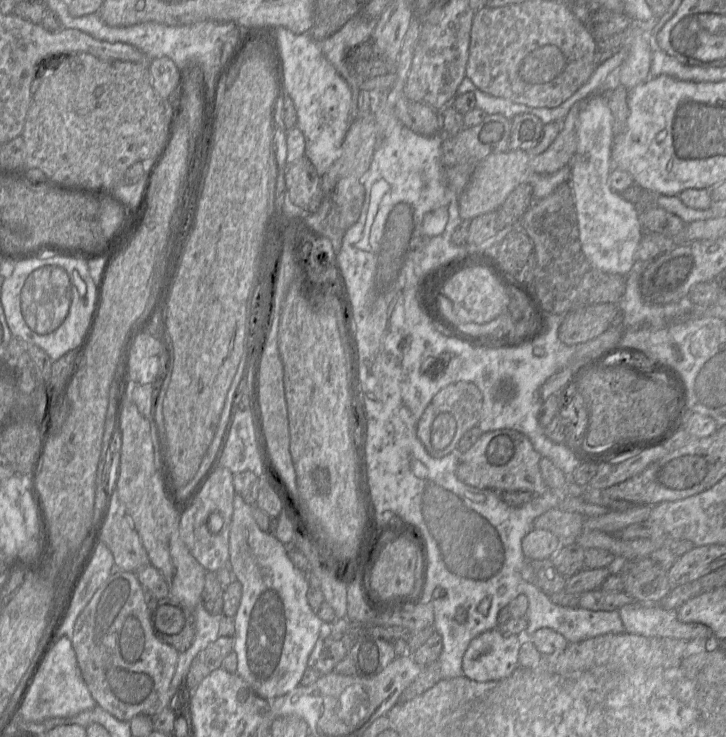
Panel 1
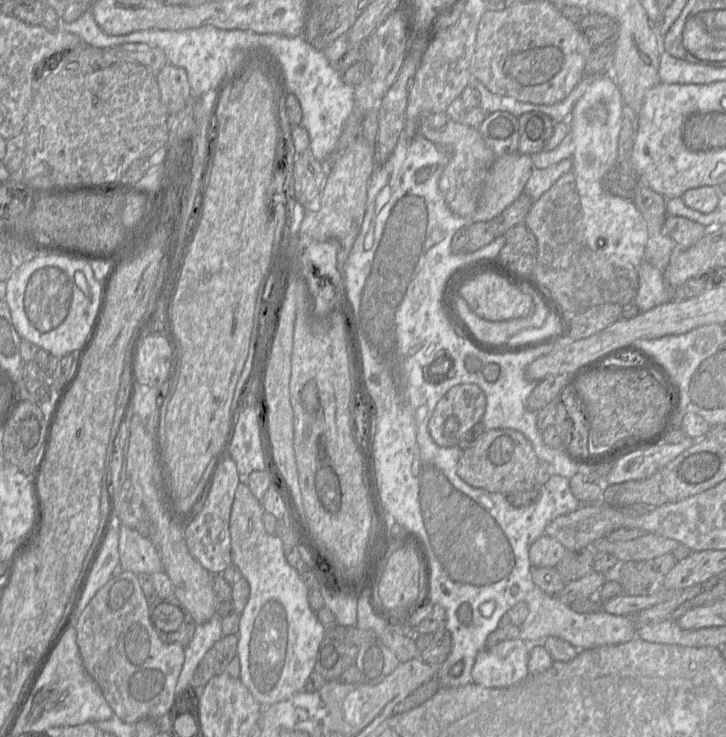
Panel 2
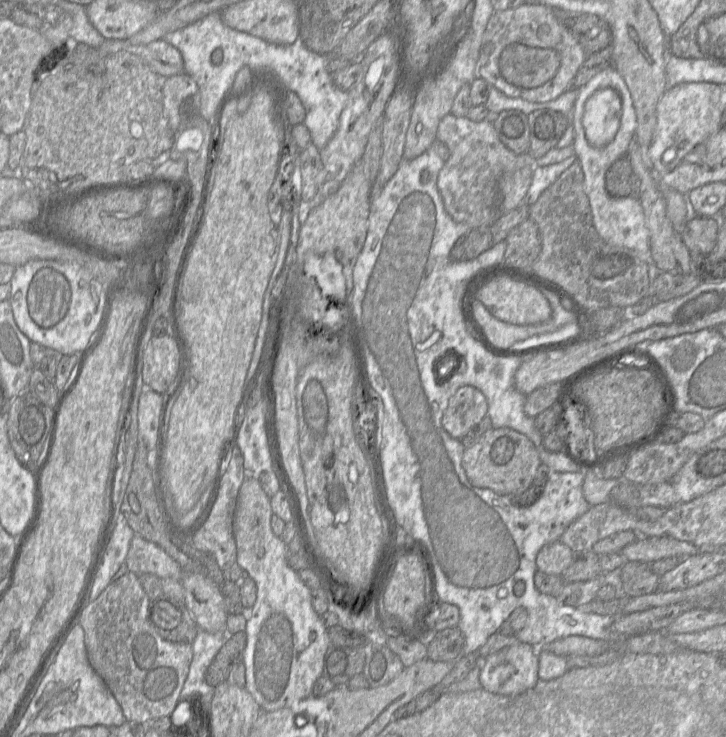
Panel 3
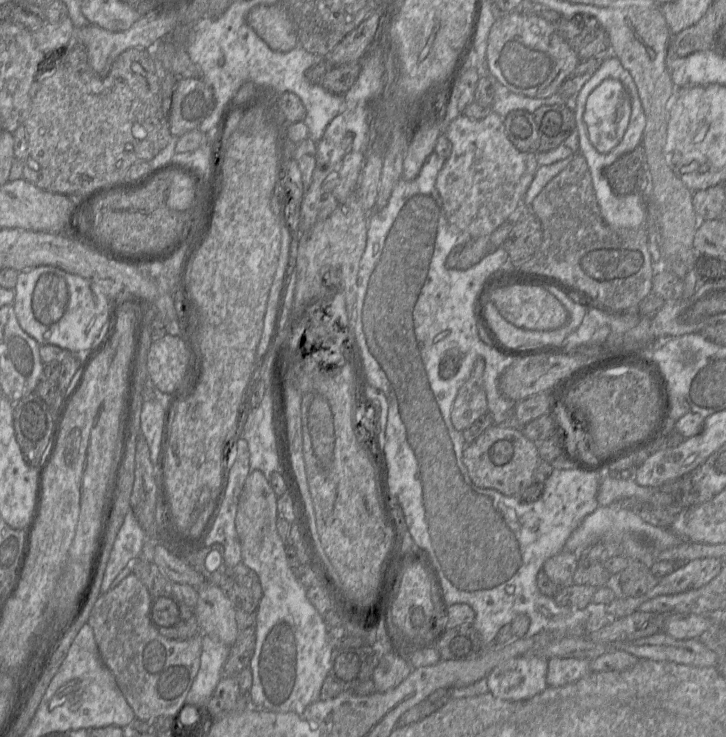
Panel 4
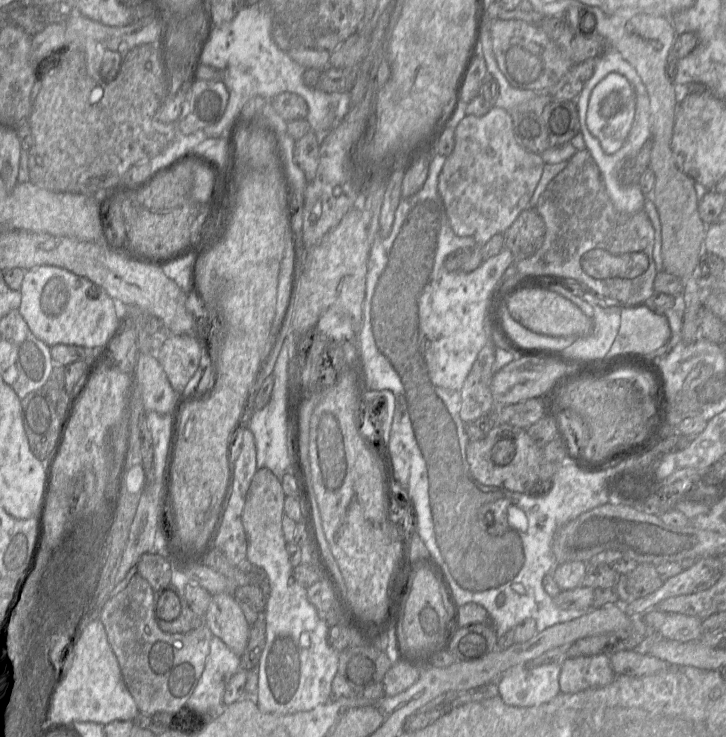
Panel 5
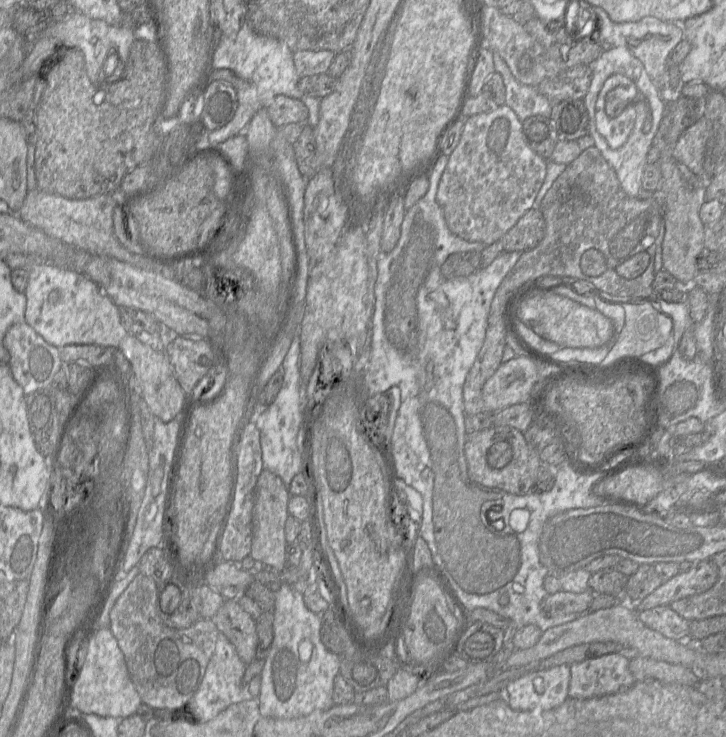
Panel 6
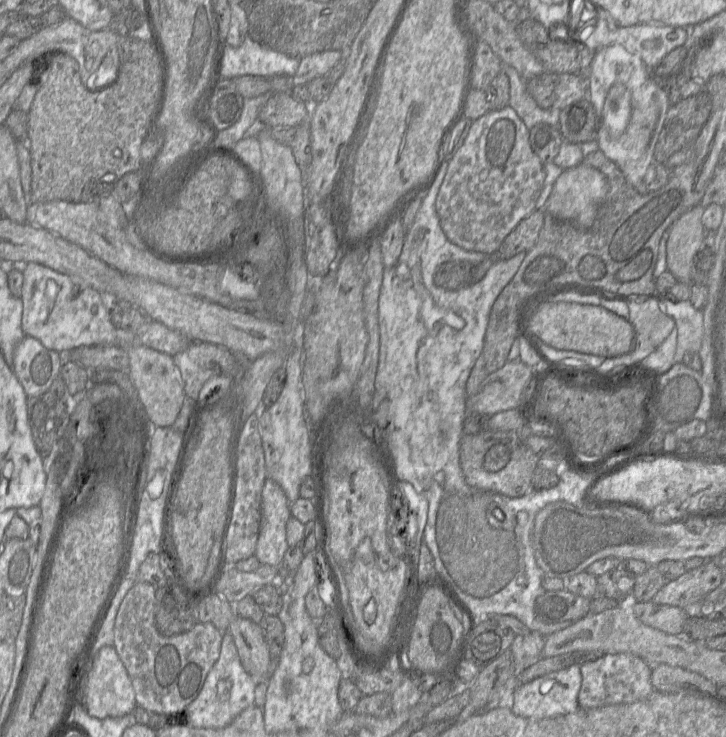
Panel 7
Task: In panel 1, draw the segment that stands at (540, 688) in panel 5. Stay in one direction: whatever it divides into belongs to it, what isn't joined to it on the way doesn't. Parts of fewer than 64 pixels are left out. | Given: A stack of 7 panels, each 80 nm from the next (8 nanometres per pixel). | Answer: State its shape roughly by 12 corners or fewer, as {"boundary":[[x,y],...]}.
{"boundary":[[485,631],[469,644],[463,676],[503,680],[519,667],[523,636]]}

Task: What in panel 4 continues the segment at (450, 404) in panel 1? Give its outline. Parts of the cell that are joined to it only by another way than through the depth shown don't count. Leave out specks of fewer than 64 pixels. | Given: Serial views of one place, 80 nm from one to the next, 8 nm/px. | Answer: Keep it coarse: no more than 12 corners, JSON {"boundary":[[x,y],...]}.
{"boundary":[[478,358],[459,388],[451,422],[464,431],[488,412],[483,384],[485,360]]}

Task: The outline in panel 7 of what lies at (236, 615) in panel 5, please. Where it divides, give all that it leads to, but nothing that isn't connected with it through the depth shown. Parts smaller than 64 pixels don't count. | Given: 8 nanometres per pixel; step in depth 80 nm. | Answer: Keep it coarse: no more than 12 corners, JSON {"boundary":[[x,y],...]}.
{"boundary":[[235,616],[226,632],[252,677],[268,677],[274,660],[259,624]]}

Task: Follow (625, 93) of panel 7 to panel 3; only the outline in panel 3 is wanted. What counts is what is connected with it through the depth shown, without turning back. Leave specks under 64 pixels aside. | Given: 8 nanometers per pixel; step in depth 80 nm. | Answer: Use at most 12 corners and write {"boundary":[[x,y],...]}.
{"boundary":[[611,88],[586,101],[588,142],[602,148],[616,136],[622,101]]}

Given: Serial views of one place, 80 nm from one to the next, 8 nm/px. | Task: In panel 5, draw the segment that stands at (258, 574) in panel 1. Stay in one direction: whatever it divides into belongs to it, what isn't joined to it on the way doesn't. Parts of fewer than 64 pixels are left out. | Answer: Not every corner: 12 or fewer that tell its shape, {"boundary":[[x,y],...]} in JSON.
{"boundary":[[252,478],[246,559],[267,574],[259,709],[329,702],[339,652],[293,577],[281,480]]}

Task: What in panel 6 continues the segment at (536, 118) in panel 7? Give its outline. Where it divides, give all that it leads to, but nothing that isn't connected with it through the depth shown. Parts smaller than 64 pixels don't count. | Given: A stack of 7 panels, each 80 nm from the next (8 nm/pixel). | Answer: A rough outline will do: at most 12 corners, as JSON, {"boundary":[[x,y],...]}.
{"boundary":[[497,51],[495,72],[502,76],[505,105],[522,122],[550,118],[552,104],[537,87],[517,81]]}

